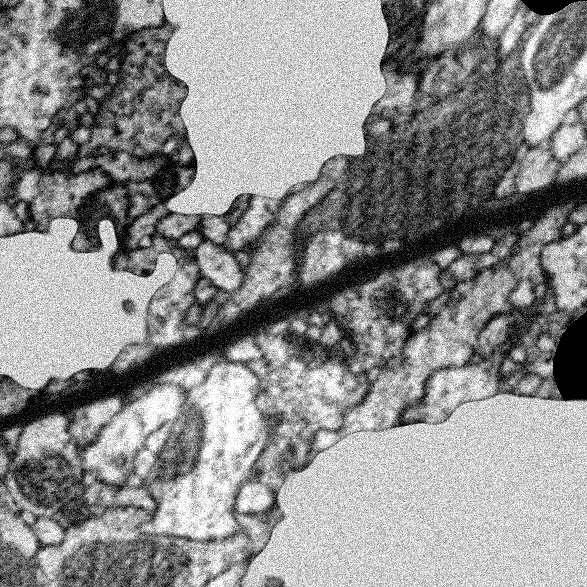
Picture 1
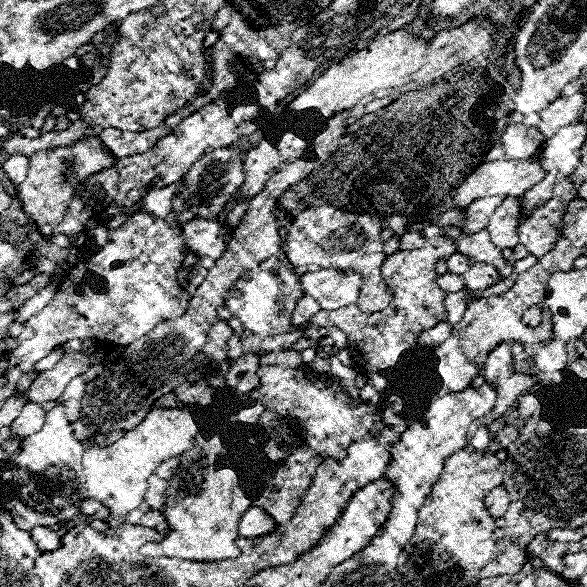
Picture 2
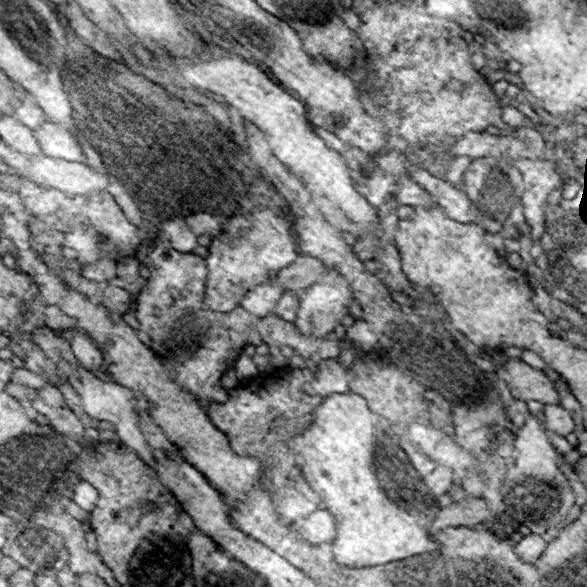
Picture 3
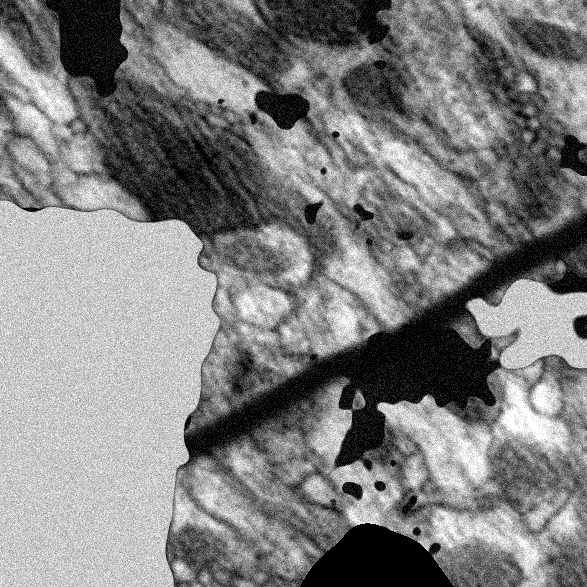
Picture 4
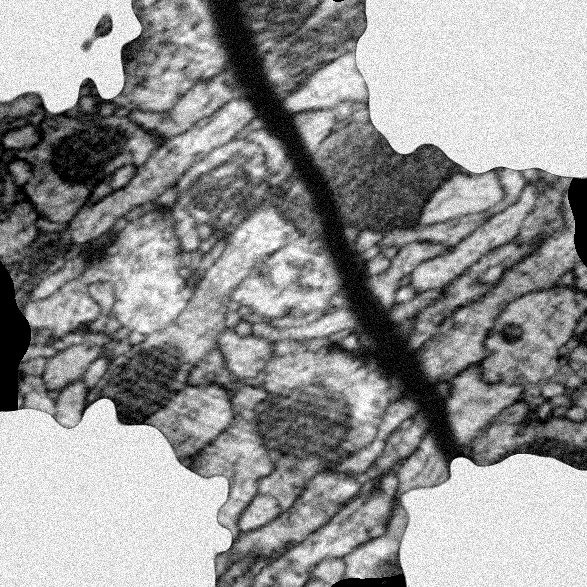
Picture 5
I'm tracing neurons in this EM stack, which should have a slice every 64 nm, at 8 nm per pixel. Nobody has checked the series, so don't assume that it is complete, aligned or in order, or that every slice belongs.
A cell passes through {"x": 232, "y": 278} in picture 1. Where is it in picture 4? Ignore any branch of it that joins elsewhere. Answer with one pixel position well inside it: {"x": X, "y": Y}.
{"x": 406, "y": 259}

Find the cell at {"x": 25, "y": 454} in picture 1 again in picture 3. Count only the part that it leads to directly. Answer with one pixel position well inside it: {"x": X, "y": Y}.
{"x": 536, "y": 495}

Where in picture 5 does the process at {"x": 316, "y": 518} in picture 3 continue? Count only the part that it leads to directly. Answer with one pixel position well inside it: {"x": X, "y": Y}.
{"x": 263, "y": 511}

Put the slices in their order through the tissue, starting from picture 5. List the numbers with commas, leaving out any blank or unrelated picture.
5, 4, 2, 1, 3

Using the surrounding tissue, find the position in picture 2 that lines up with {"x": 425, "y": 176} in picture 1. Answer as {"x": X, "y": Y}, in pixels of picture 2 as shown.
{"x": 417, "y": 152}

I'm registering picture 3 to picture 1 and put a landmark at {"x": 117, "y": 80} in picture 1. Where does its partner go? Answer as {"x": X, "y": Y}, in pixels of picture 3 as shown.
{"x": 474, "y": 64}

